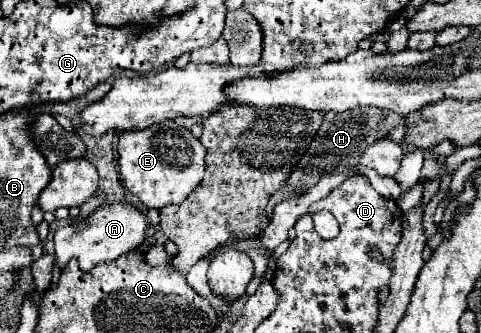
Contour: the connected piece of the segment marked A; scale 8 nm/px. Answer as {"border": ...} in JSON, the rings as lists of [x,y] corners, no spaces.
{"border":[[[111,203],[107,207],[97,209],[91,217],[85,219],[75,219],[75,223],[59,227],[53,235],[55,241],[55,261],[63,269],[73,257],[77,257],[79,267],[83,271],[89,271],[97,263],[103,261],[115,261],[123,253],[129,253],[131,249],[139,247],[145,241],[145,231],[149,227],[159,225],[159,211],[147,211],[141,213],[135,205],[131,203]]]}

